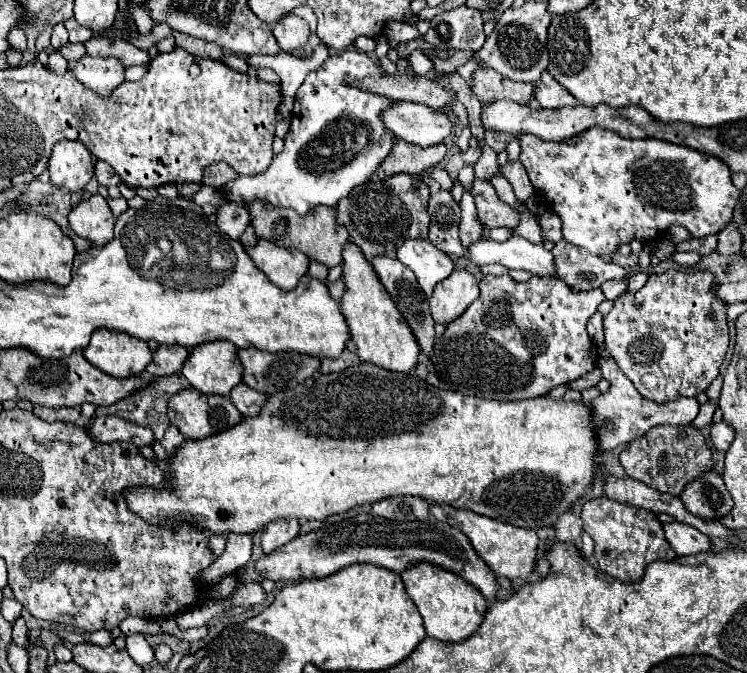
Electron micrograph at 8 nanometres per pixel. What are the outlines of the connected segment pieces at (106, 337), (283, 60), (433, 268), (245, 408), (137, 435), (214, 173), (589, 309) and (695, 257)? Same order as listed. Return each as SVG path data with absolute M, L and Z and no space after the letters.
M96 330L90 344L84 348L90 364L114 378L140 376L152 360L152 350L146 342L114 330Z
M321 43L310 58L298 58L286 52L280 52L278 56L248 56L248 66L254 68L272 68L280 76L280 90L282 94L296 94L296 88L304 82L306 74L314 68L318 68L328 58L328 46Z
M426 238L406 240L398 248L398 260L416 274L418 284L422 286L426 296L430 296L434 286L440 280L448 278L456 268L456 262L446 252L430 244L430 240Z
M238 384L236 388L232 388L230 392L230 400L234 402L234 406L244 414L244 416L256 416L262 408L262 404L266 404L268 396L264 392L258 392L254 388L246 388L246 384Z
M98 416L88 432L98 442L132 442L136 446L150 446L154 442L150 428L130 424L118 416Z
M216 162L216 164L210 164L210 166L204 168L202 182L206 186L212 186L212 188L220 190L226 182L230 182L234 178L236 178L236 174L234 174L234 170L226 162Z
M484 276L478 286L480 296L436 338L430 356L438 378L450 390L488 400L526 400L544 396L554 386L572 382L594 368L598 354L586 332L586 322L604 302L600 288L572 290L558 278L540 276L532 276L526 282L516 282L510 276Z
M676 252L672 256L672 260L676 260L678 264L684 264L684 266L694 266L694 262L702 260L702 256L696 252Z

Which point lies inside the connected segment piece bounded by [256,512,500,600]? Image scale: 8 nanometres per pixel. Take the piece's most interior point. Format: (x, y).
(363, 539)

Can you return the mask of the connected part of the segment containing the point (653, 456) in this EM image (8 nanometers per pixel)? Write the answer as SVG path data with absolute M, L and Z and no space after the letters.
M662 424L650 428L644 436L638 436L638 440L632 440L628 448L620 452L620 464L630 478L644 482L646 486L658 492L678 496L682 488L686 488L686 484L714 470L712 454L714 448L708 444L708 440L702 436L698 428L690 424L686 426Z

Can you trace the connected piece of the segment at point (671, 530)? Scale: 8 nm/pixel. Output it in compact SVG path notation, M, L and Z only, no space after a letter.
M668 522L668 524L664 524L664 532L666 532L666 540L676 550L678 556L708 552L712 546L712 542L706 534L698 532L696 528L688 526L684 522Z

